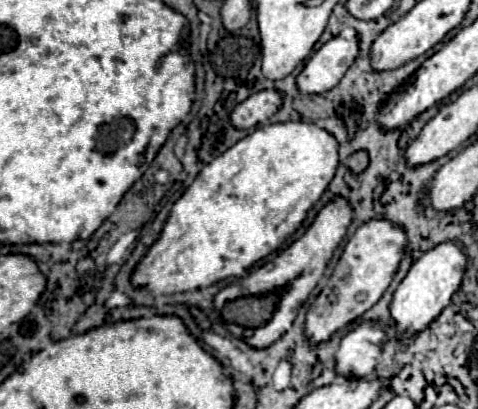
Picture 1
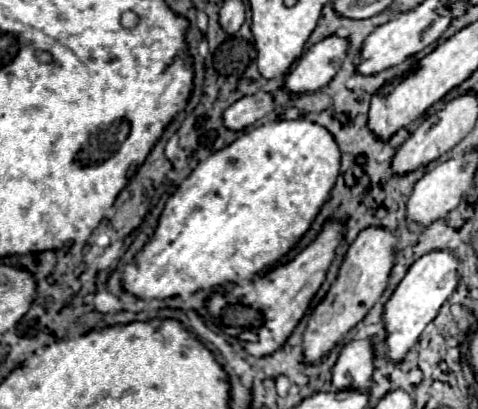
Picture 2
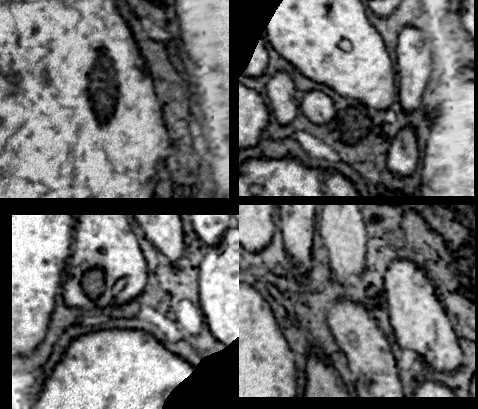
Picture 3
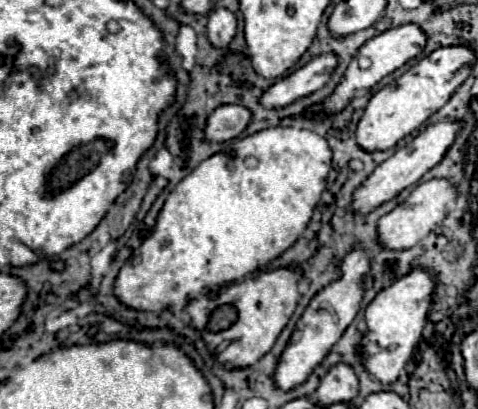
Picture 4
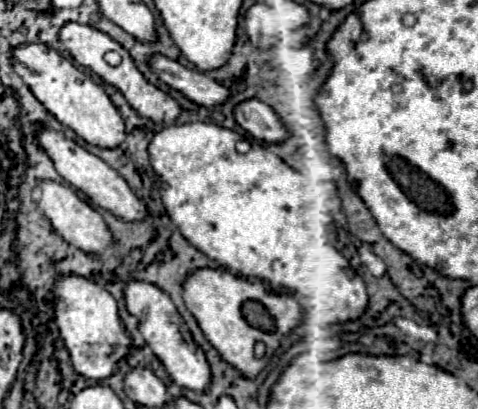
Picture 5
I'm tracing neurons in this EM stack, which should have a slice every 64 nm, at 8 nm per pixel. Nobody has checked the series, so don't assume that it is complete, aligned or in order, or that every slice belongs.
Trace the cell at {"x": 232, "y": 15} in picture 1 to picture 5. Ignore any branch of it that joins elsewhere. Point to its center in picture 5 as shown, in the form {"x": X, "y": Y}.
{"x": 258, "y": 19}

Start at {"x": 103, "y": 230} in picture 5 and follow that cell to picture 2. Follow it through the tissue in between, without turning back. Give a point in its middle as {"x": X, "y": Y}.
{"x": 439, "y": 191}

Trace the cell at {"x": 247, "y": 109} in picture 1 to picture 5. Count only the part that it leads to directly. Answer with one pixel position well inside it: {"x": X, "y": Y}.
{"x": 251, "y": 115}

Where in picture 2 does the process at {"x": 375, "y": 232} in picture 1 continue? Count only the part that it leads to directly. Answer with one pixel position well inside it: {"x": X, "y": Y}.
{"x": 364, "y": 276}

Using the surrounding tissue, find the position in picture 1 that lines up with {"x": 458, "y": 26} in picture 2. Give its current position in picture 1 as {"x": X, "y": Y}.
{"x": 453, "y": 33}

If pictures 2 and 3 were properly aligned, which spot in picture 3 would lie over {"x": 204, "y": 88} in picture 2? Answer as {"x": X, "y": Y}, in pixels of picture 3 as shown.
{"x": 360, "y": 165}

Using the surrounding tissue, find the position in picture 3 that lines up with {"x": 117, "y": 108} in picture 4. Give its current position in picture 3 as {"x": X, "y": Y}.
{"x": 81, "y": 43}

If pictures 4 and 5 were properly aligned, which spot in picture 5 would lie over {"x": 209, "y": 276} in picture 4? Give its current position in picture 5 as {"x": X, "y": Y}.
{"x": 267, "y": 269}

